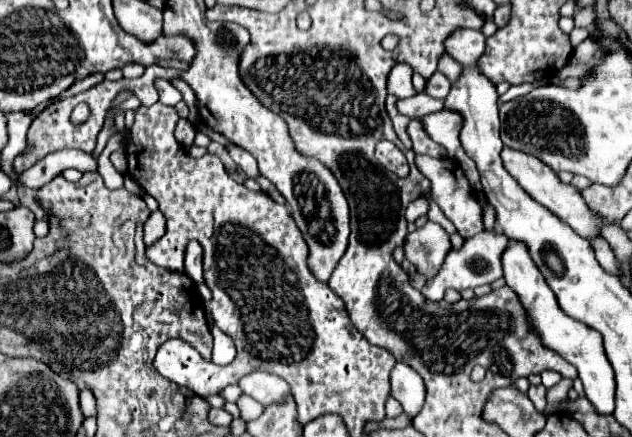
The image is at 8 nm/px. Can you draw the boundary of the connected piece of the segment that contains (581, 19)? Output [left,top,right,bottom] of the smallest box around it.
[573,6,597,28]

